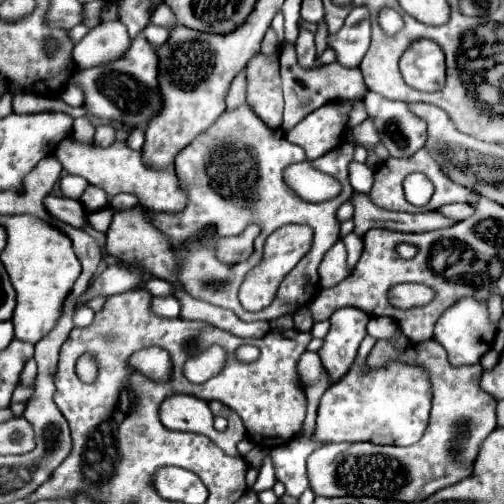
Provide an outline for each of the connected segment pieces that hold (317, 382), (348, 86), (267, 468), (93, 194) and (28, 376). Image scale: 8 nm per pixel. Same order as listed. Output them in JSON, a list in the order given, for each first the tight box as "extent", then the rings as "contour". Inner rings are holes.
[{"extent":[297,350,329,437],"contour":[[[308,350],[300,357],[297,374],[299,374],[299,384],[307,398],[307,413],[300,437],[309,437],[315,429],[319,398],[329,388],[329,380],[317,352]]]},{"extent":[279,42,367,130],"contour":[[[283,42],[283,50],[279,54],[279,64],[281,64],[281,80],[283,80],[283,96],[285,96],[285,114],[283,114],[283,130],[293,128],[303,116],[309,112],[317,110],[319,106],[333,102],[333,100],[349,100],[349,98],[363,98],[367,94],[367,86],[363,82],[361,70],[359,68],[343,68],[339,62],[333,62],[322,66],[305,70],[299,68],[297,52],[295,46],[289,42]],[[359,92],[359,96],[357,96]]]},{"extent":[253,460,275,492],"contour":[[[265,460],[263,466],[259,468],[259,476],[257,476],[257,482],[255,482],[253,490],[255,490],[255,492],[269,490],[269,488],[273,488],[273,484],[275,484],[275,470],[273,470],[271,460]]]},{"extent":[81,184,109,212],"contour":[[[89,184],[81,196],[81,202],[89,212],[95,212],[109,206],[109,196],[103,192],[103,188],[95,188],[93,184]]]},{"extent":[21,358,37,386],"contour":[[[31,358],[31,360],[25,364],[23,372],[21,372],[21,384],[23,384],[23,386],[33,386],[35,376],[37,376],[37,364],[35,364],[35,360]]]}]

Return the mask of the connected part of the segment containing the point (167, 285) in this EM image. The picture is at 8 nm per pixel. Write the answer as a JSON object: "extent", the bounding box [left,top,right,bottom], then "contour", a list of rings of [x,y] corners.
{"extent":[143,278,173,296],"contour":[[[151,278],[143,284],[143,288],[147,288],[153,296],[173,296],[173,284],[171,282],[165,282],[165,280],[159,280],[159,278]]]}

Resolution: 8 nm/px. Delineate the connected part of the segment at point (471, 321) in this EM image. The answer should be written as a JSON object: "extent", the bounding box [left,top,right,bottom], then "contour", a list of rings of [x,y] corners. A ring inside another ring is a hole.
{"extent":[435,296,497,366],"contour":[[[471,296],[457,300],[451,308],[447,308],[447,312],[443,312],[443,316],[435,324],[435,338],[443,344],[443,348],[449,354],[449,362],[455,366],[479,362],[481,356],[493,348],[495,334],[497,334],[497,324],[489,320],[487,302],[475,300]]]}

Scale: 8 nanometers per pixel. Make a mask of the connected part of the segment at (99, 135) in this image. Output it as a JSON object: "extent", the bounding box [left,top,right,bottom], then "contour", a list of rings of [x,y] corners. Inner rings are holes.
{"extent":[95,126,115,146],"contour":[[[97,126],[95,142],[99,146],[111,146],[115,142],[115,130],[111,126]]]}

